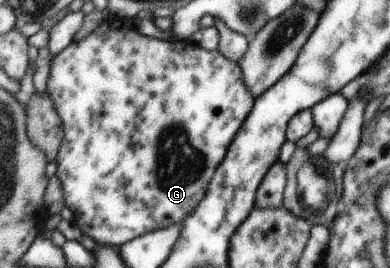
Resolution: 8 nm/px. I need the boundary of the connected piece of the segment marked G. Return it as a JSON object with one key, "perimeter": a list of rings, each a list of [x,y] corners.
{"perimeter":[[[108,20],[96,27],[81,40],[73,41],[66,48],[54,55],[49,63],[49,75],[44,92],[53,99],[53,107],[64,127],[64,140],[57,150],[55,158],[57,168],[55,175],[60,181],[64,206],[76,214],[80,214],[72,222],[78,226],[81,234],[89,236],[96,245],[108,245],[118,248],[125,242],[133,240],[142,234],[150,233],[150,230],[158,230],[183,222],[193,210],[201,203],[208,191],[209,182],[217,171],[217,167],[225,159],[229,146],[245,123],[250,110],[253,109],[253,96],[240,76],[241,68],[236,62],[228,62],[224,56],[220,56],[217,50],[208,51],[191,44],[188,41],[157,40],[138,34],[136,30],[128,28],[116,28]]]}

